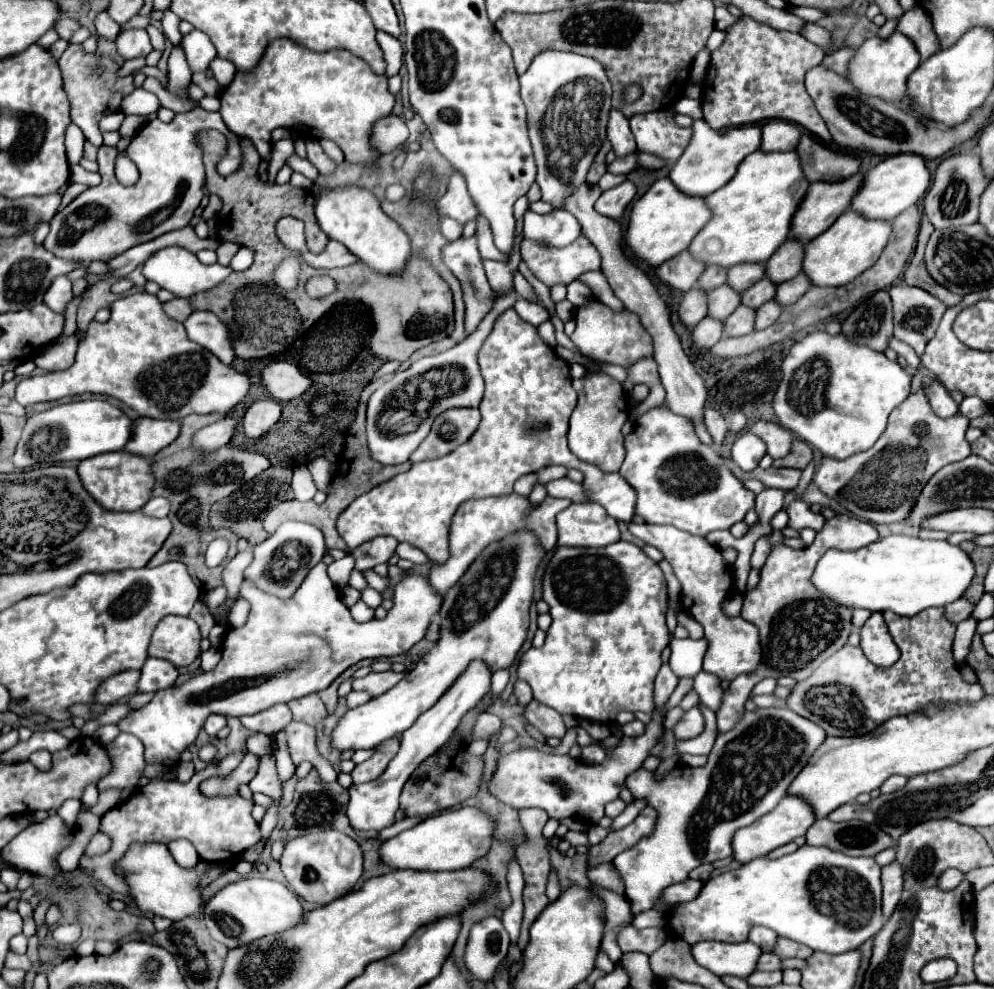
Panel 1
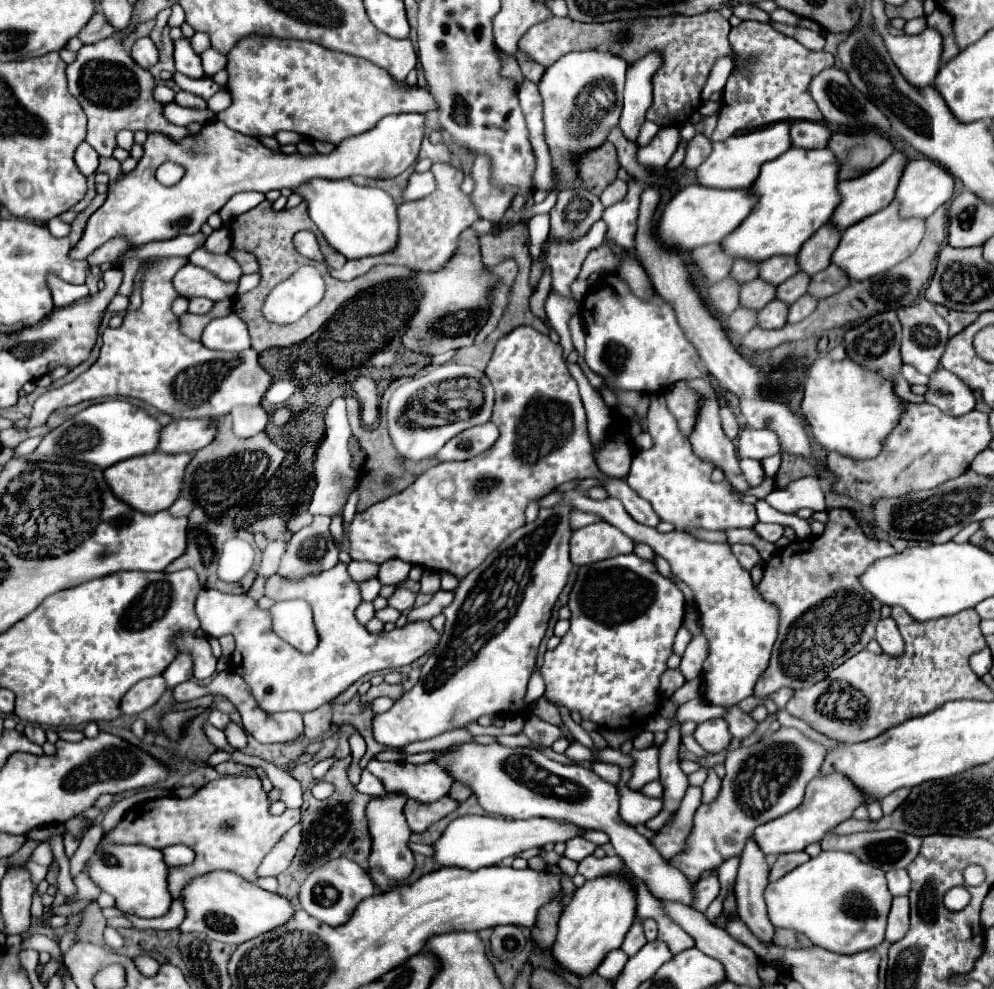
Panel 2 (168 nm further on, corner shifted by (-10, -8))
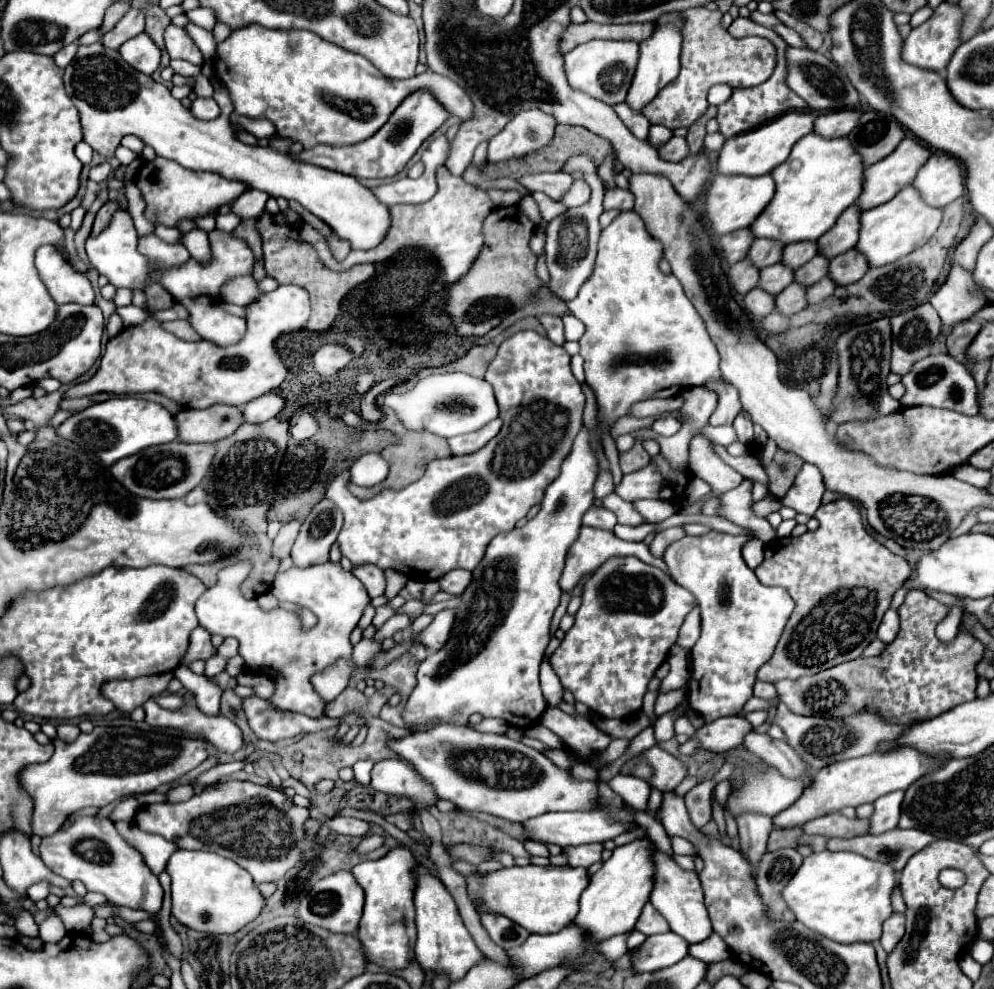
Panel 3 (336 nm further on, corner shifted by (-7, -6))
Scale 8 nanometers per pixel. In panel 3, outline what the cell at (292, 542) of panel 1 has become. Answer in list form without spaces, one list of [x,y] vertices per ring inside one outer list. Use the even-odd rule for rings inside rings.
[[[321,500],[305,518],[297,542],[293,546],[295,566],[307,568],[329,560],[329,550],[343,526],[341,510],[327,500]]]

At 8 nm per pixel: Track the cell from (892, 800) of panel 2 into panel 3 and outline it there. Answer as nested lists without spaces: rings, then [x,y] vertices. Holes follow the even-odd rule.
[[[891,792],[875,800],[875,812],[869,818],[869,834],[883,834],[897,828],[901,816],[901,802],[905,792]]]

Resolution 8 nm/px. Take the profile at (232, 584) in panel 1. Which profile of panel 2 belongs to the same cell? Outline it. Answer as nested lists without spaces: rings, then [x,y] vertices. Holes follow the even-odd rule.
[[[270,542],[266,546],[266,550],[262,552],[262,560],[256,568],[256,576],[272,576],[278,568],[278,562],[280,562],[280,556],[284,554],[284,550],[286,550],[284,542]]]

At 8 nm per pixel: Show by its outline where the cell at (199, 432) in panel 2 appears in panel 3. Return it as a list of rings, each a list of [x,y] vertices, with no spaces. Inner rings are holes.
[[[217,404],[205,410],[181,410],[175,416],[181,442],[217,442],[231,436],[243,422],[239,406]]]

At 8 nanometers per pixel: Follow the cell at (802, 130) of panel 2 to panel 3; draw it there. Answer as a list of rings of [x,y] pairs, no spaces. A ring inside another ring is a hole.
[[[839,110],[839,112],[829,112],[821,114],[815,120],[815,132],[825,136],[825,138],[841,138],[847,136],[859,122],[861,110]]]

